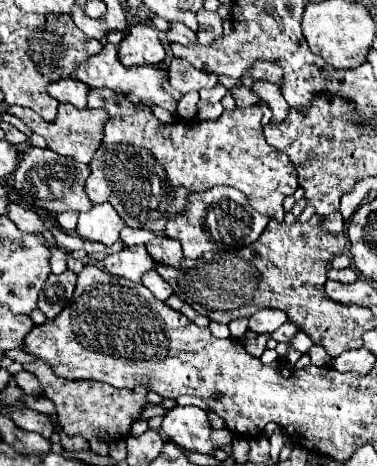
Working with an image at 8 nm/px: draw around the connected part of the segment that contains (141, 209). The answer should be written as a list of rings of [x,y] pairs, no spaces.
[[[92,89],[88,95],[88,107],[106,109],[110,121],[104,127],[102,145],[90,163],[92,173],[86,179],[86,195],[92,203],[110,203],[128,227],[164,231],[166,223],[184,211],[192,193],[208,191],[214,185],[240,189],[256,211],[274,217],[276,221],[284,221],[282,201],[298,189],[298,179],[290,159],[266,143],[260,125],[262,111],[258,105],[234,107],[214,121],[200,121],[194,127],[186,127],[182,121],[164,125],[152,115],[148,105],[134,105],[124,95],[112,93],[110,89]]]

